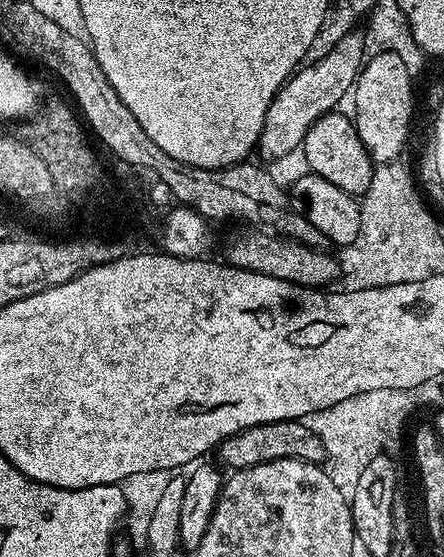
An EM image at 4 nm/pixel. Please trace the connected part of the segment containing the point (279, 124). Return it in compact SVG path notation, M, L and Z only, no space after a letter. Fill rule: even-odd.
M359 29L348 31L345 37L333 42L331 48L328 46L320 59L312 58L306 65L300 66L297 73L283 84L269 105L267 121L259 134L257 155L260 155L260 160L270 161L284 157L285 153L302 147L313 124L322 115L332 114L333 109L338 108L335 106L338 105L339 99L345 98L346 95L348 98L365 62L363 34L364 32Z

